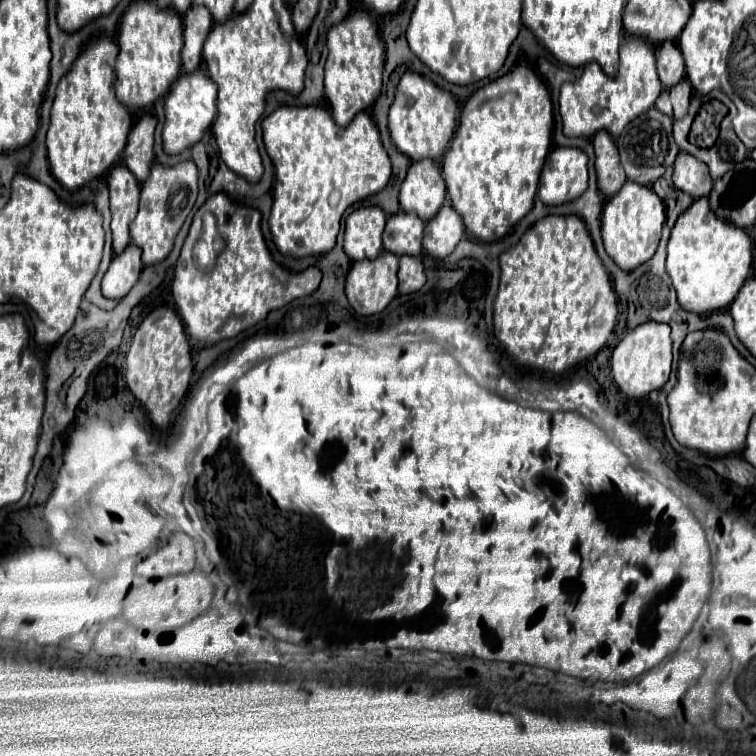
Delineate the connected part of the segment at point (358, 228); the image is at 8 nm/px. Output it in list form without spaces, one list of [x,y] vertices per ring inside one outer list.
[[[361,207],[345,219],[345,253],[349,259],[375,259],[383,251],[385,211],[381,207]]]

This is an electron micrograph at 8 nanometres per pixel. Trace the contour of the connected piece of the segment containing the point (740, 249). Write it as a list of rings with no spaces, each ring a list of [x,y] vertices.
[[[707,195],[695,199],[671,229],[667,243],[667,273],[677,291],[683,309],[707,315],[715,309],[727,309],[739,287],[753,273],[753,239],[745,229],[711,215]]]

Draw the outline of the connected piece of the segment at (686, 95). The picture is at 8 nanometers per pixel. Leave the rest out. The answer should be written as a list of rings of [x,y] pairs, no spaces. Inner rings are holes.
[[[681,79],[675,87],[671,87],[671,101],[673,101],[673,117],[675,119],[681,119],[687,113],[691,97],[693,97],[693,91],[691,91],[691,83],[687,83],[687,79]]]

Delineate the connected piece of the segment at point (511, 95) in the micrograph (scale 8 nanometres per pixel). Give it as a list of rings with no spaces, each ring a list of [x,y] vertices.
[[[519,57],[515,69],[505,77],[481,87],[461,109],[455,139],[451,139],[449,151],[443,159],[443,177],[453,209],[461,215],[465,229],[479,241],[497,241],[513,225],[517,225],[531,209],[539,171],[551,149],[553,105],[545,81],[529,67],[525,57]]]

